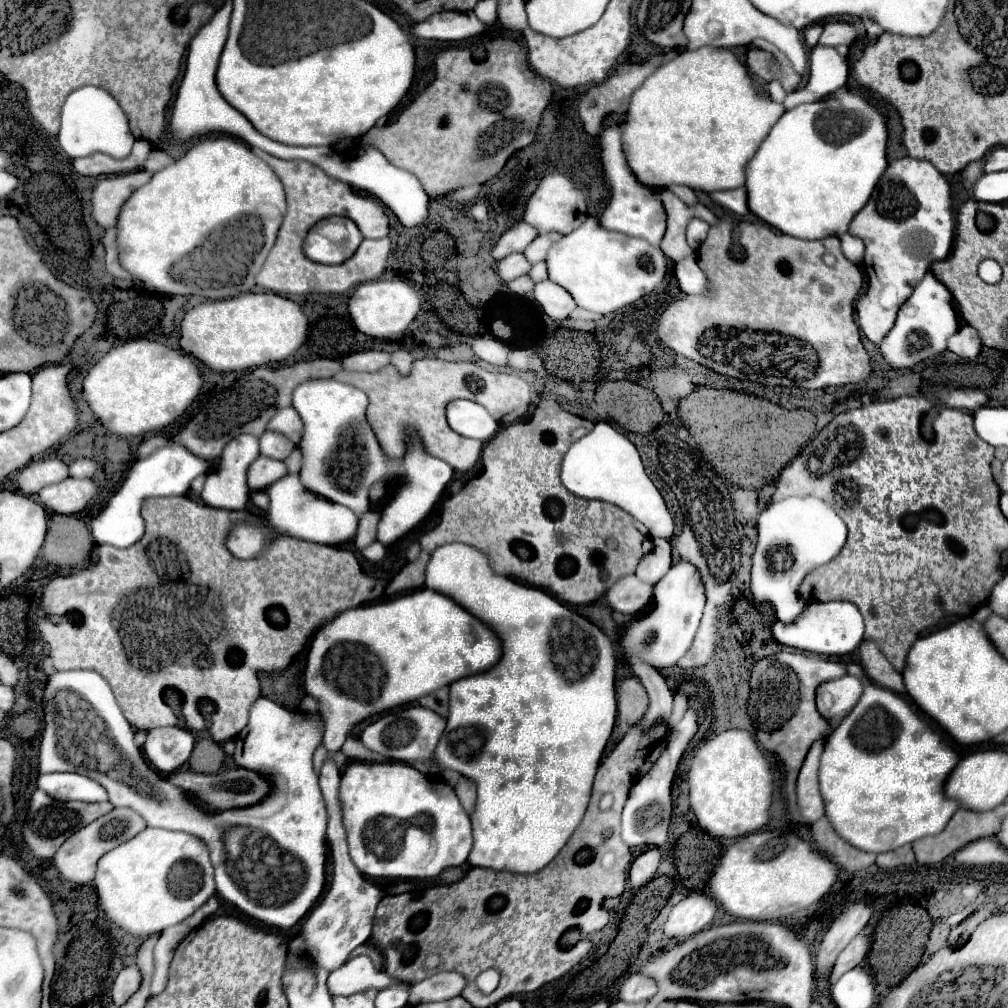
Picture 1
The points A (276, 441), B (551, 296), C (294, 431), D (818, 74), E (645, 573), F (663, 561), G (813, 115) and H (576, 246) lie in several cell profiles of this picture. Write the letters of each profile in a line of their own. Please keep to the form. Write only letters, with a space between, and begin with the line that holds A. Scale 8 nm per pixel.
A
B
C
D
E F
G
H

